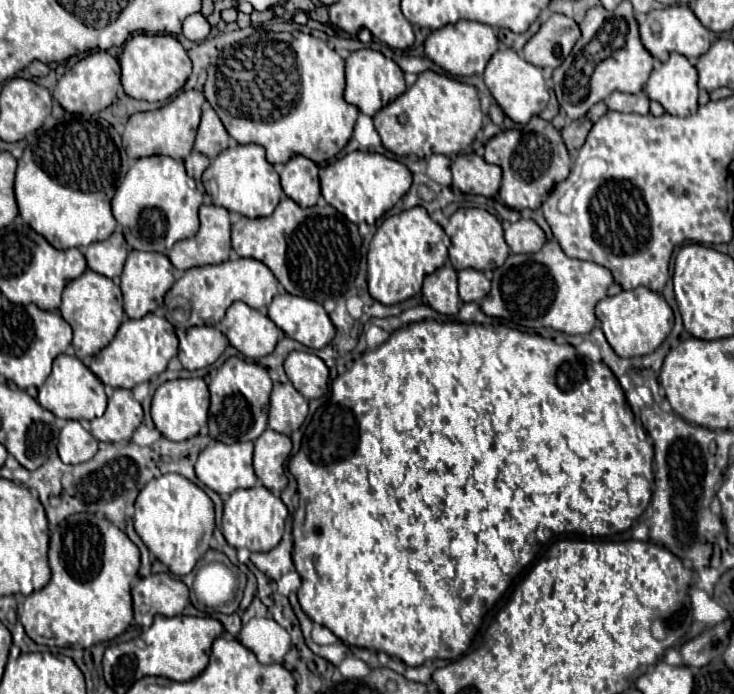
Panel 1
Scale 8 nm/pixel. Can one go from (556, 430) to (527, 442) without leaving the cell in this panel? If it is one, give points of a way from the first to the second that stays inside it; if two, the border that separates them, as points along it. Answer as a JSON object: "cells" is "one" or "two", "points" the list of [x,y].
{"cells":"one","points":[[541,433]]}

